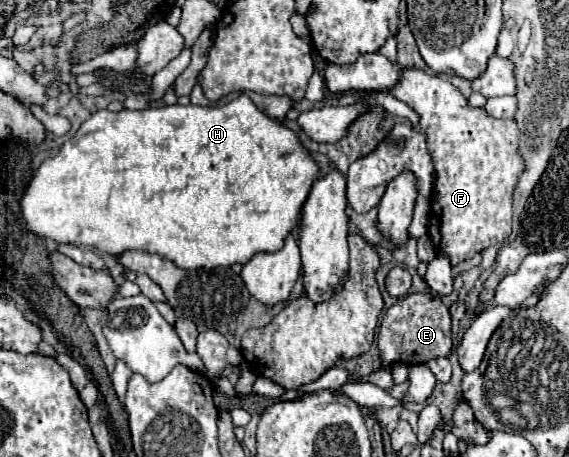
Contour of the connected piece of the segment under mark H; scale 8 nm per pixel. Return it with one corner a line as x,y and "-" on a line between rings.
239,95
239,97
235,97
235,99
229,101
229,103
223,103
223,105
209,105
209,107
199,107
199,105
179,105
179,103
175,103
175,105
163,105
163,107
147,107
147,109
141,109
141,111
121,109
119,113
113,113
113,111
109,111
109,109
101,109
101,111
93,113
93,115
91,115
91,117
89,117
81,127
79,127
79,131
77,131
75,135
71,135
71,137
61,145
61,149
59,149
57,155
47,157
47,159
45,159
45,161
35,169
35,173
33,173
33,177
31,177
31,181
29,181
29,185
27,185
25,193
23,193
23,197
21,197
21,201
19,201
19,207
21,207
21,221
23,221
23,225
25,225
25,229
27,229
29,233
33,233
33,235
37,235
37,237
53,239
53,241
59,243
59,245
95,247
95,249
99,249
99,251
111,255
111,257
117,259
117,261
119,261
119,257
121,257
125,251
133,251
133,249
137,249
137,251
145,251
145,253
159,253
159,255
171,259
171,261
173,261
177,267
181,267
181,269
199,269
199,267
205,267
205,269
213,269
213,267
231,267
233,263
247,263
247,261
249,261
255,253
259,253
259,251
279,251
279,249
283,247
285,237
287,237
287,235
297,227
297,217
301,215
301,207
303,207
303,203
305,203
305,199
307,199
307,195
309,195
309,189
311,189
313,181
319,177
317,173
319,173
317,163
309,157
309,153
305,151
305,147
299,143
297,135
295,135
291,129
283,127
279,121
275,121
275,119
267,117
265,113
261,113
261,111
253,105
253,101
251,101
247,95

